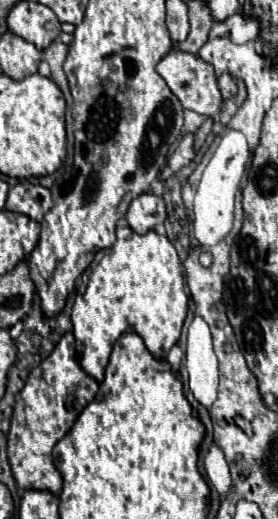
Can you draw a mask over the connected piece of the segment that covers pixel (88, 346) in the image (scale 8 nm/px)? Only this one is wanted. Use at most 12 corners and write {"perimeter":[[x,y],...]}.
{"perimeter":[[119,227],[77,287],[81,367],[139,333],[163,359],[189,297],[167,235]]}

